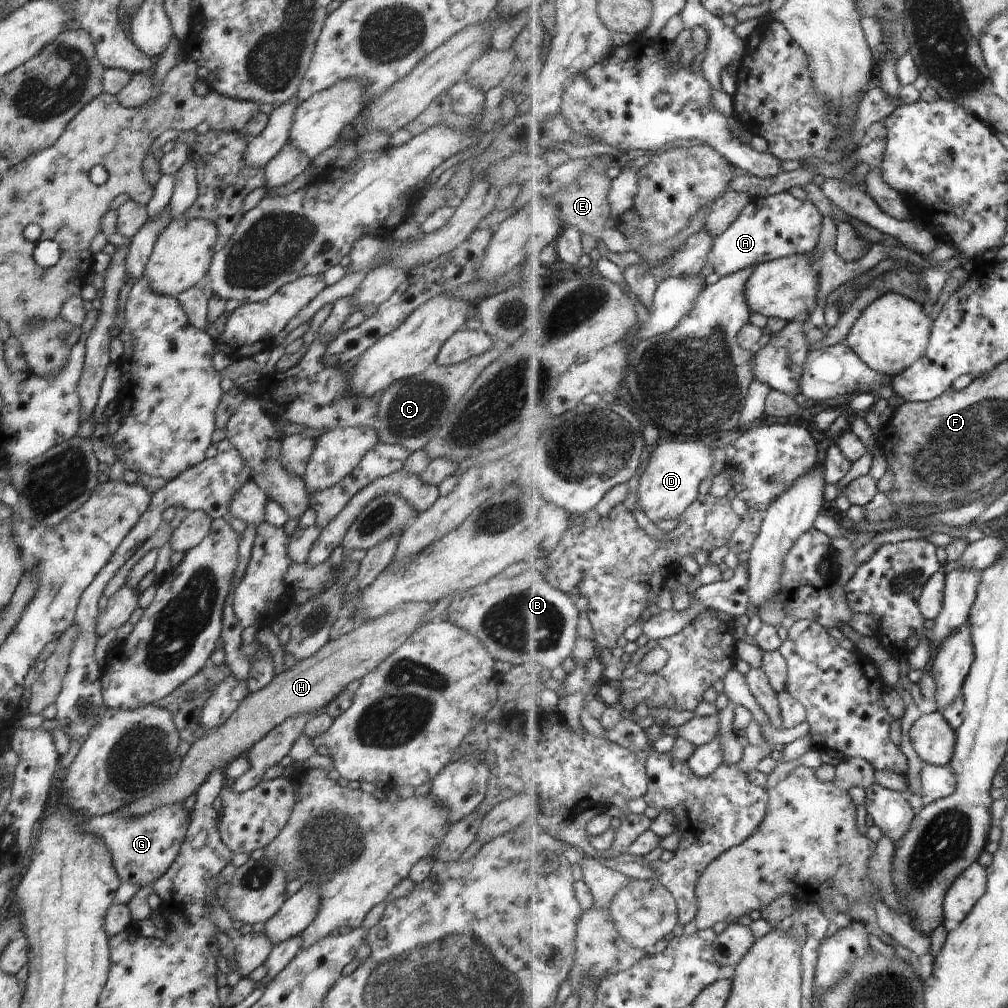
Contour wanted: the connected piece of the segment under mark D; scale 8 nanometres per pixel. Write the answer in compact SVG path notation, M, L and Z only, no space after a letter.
M663 441L651 450L651 461L640 478L638 497L647 520L654 523L669 518L680 518L701 495L701 486L712 476L714 451L701 442Z

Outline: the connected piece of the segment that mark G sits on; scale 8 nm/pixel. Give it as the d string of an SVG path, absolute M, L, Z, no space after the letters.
M174 803L139 817L112 813L88 818L79 827L105 842L114 861L114 870L122 882L142 888L155 883L170 868L181 849L190 821L191 813L184 803Z

